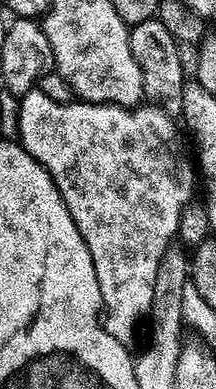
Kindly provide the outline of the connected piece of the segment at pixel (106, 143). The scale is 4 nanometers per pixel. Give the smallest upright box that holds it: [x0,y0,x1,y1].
[18,90,198,341]

